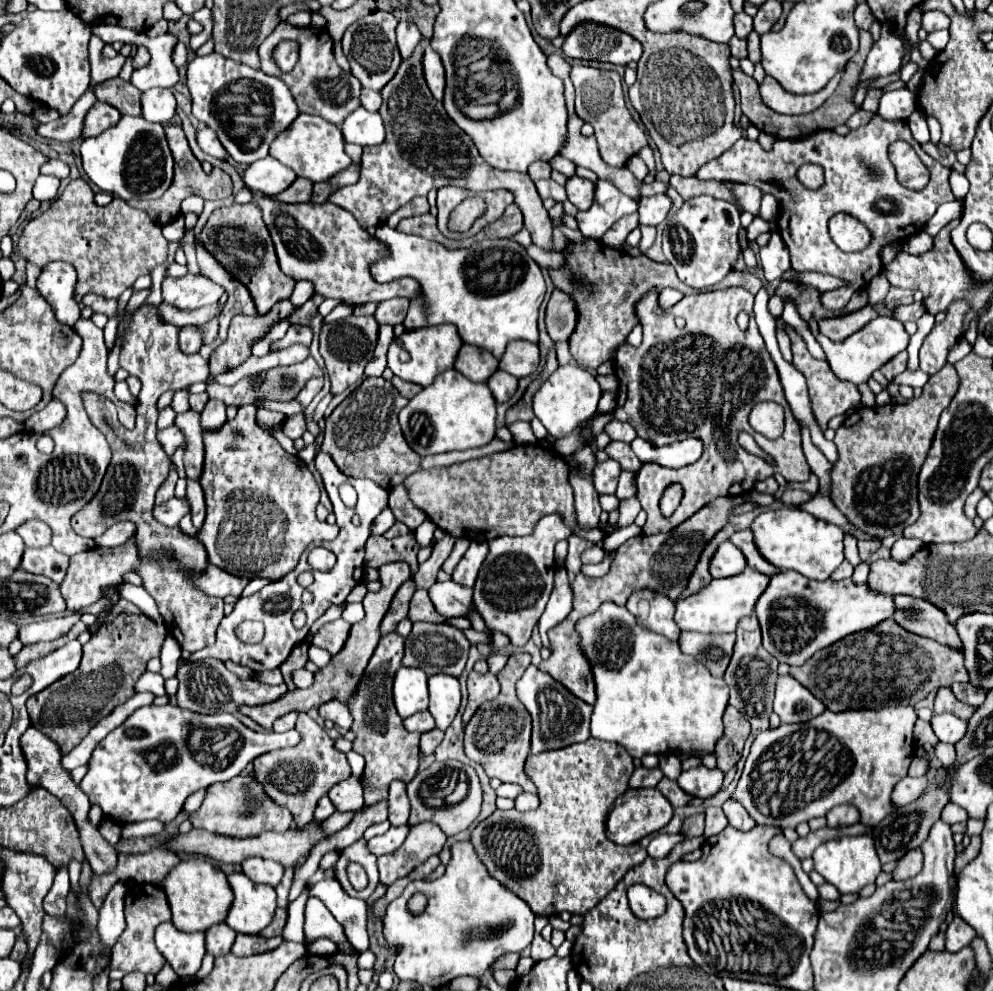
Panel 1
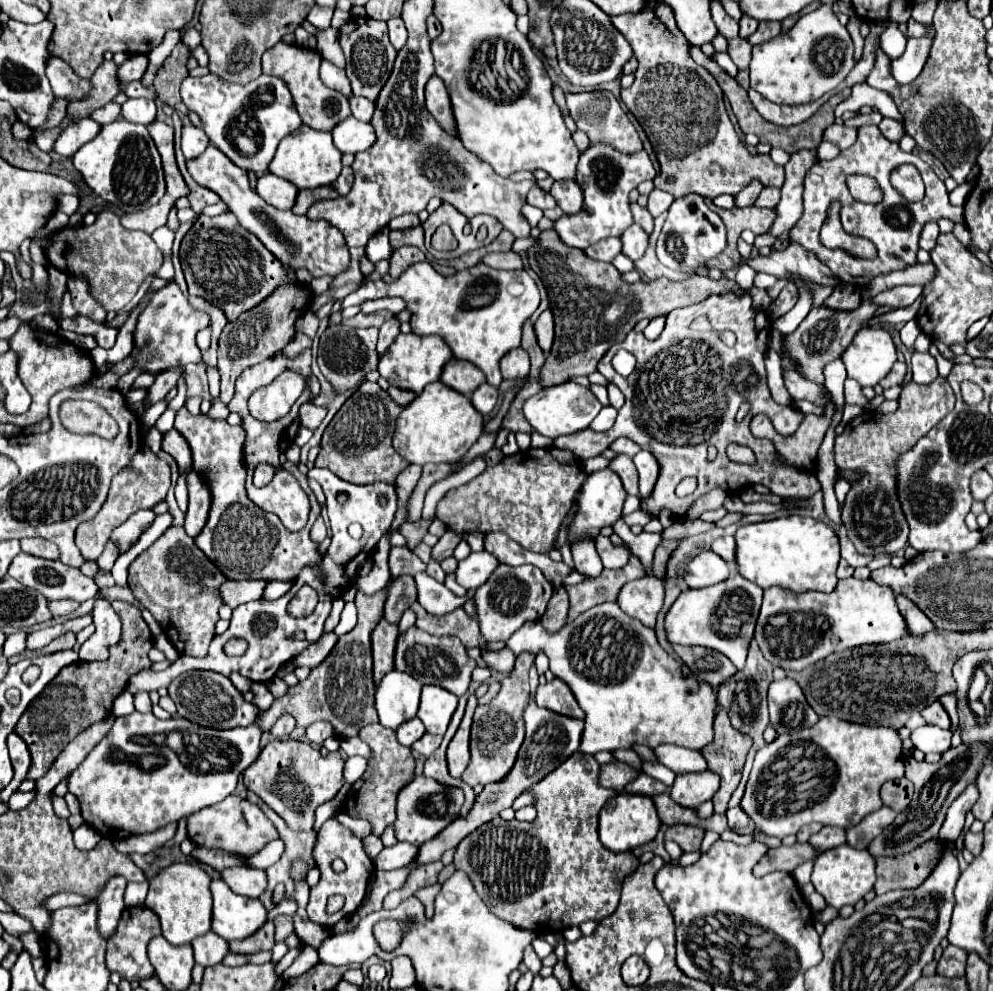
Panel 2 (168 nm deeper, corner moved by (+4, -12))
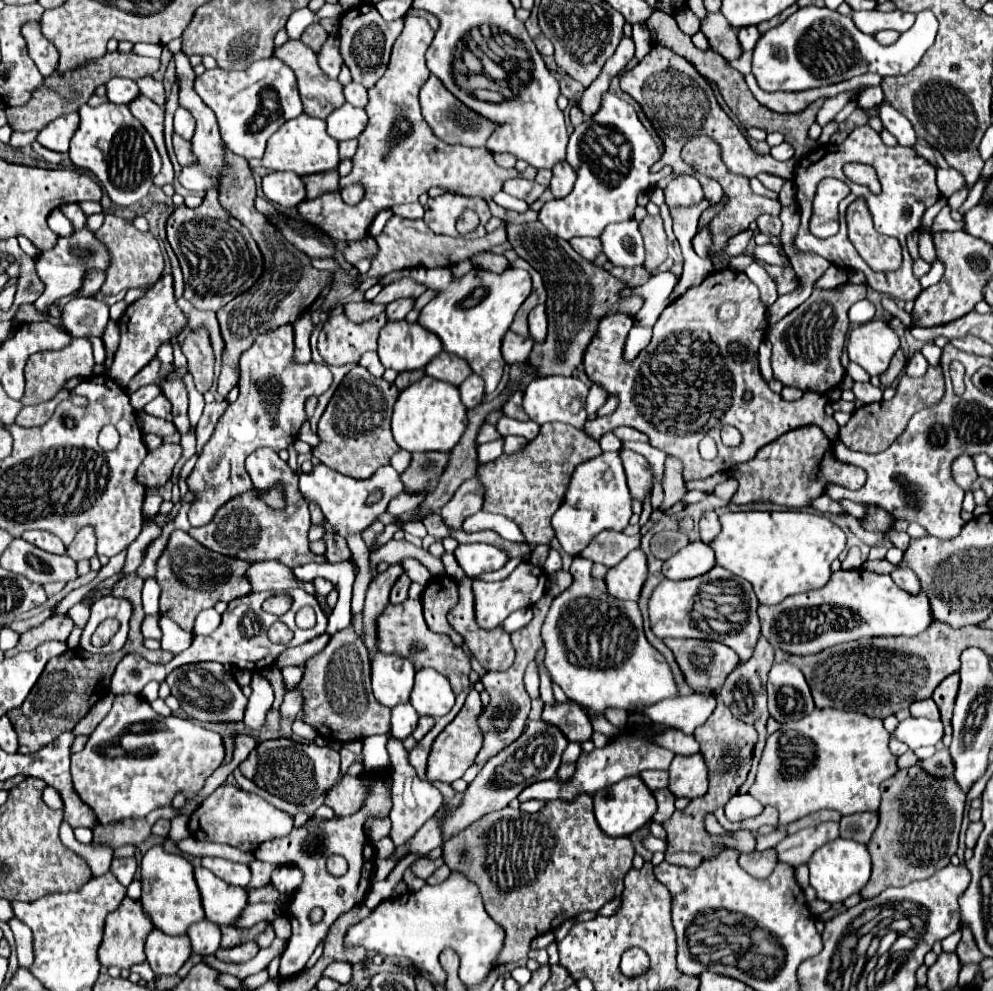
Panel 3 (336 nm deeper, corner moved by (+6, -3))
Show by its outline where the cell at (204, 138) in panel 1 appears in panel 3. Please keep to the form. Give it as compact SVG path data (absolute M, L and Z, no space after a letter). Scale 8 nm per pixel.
M178 107L176 115L174 115L174 131L176 131L182 139L190 141L192 135L194 135L194 127L196 127L196 121L194 121L194 117L190 115L190 111Z

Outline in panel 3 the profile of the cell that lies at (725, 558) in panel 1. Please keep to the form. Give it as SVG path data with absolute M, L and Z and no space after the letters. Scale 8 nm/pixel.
M702 541L688 543L682 551L678 551L674 557L664 561L664 575L666 579L690 579L708 573L716 565L714 549Z

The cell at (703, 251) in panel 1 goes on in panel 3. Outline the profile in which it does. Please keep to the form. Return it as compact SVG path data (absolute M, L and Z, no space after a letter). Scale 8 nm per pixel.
M678 175L674 177L668 187L664 189L666 195L666 205L670 209L680 209L680 207L692 207L698 205L704 199L702 187L696 177L692 175Z

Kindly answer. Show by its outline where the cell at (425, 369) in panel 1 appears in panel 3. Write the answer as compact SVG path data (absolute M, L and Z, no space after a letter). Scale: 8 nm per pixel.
M408 321L386 323L378 339L378 357L382 365L398 373L424 371L440 351L442 343L438 335Z

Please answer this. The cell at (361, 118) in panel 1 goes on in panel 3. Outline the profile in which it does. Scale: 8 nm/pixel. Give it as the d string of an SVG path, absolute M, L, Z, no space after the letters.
M344 103L342 107L334 109L328 119L328 133L336 139L336 141L344 141L344 139L358 139L362 135L362 131L366 129L368 123L368 115L364 109L354 107L350 103Z

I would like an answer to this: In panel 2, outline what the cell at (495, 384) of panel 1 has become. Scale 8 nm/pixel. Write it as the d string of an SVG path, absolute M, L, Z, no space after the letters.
M486 382L480 384L480 386L472 392L472 396L470 396L472 406L474 406L480 414L492 412L492 408L496 406L496 400L498 400L498 390L492 388L492 386L486 384Z

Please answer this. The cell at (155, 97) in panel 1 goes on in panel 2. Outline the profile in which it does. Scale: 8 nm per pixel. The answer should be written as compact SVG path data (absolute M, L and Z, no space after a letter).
M128 98L120 108L122 118L128 122L148 126L152 120L156 120L156 102L150 98Z

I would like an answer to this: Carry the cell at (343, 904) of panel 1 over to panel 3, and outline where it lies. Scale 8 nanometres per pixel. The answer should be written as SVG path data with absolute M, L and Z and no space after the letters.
M256 903L256 905L248 905L242 913L242 917L238 919L236 927L250 927L256 925L258 921L274 921L280 915L280 909L274 903Z

